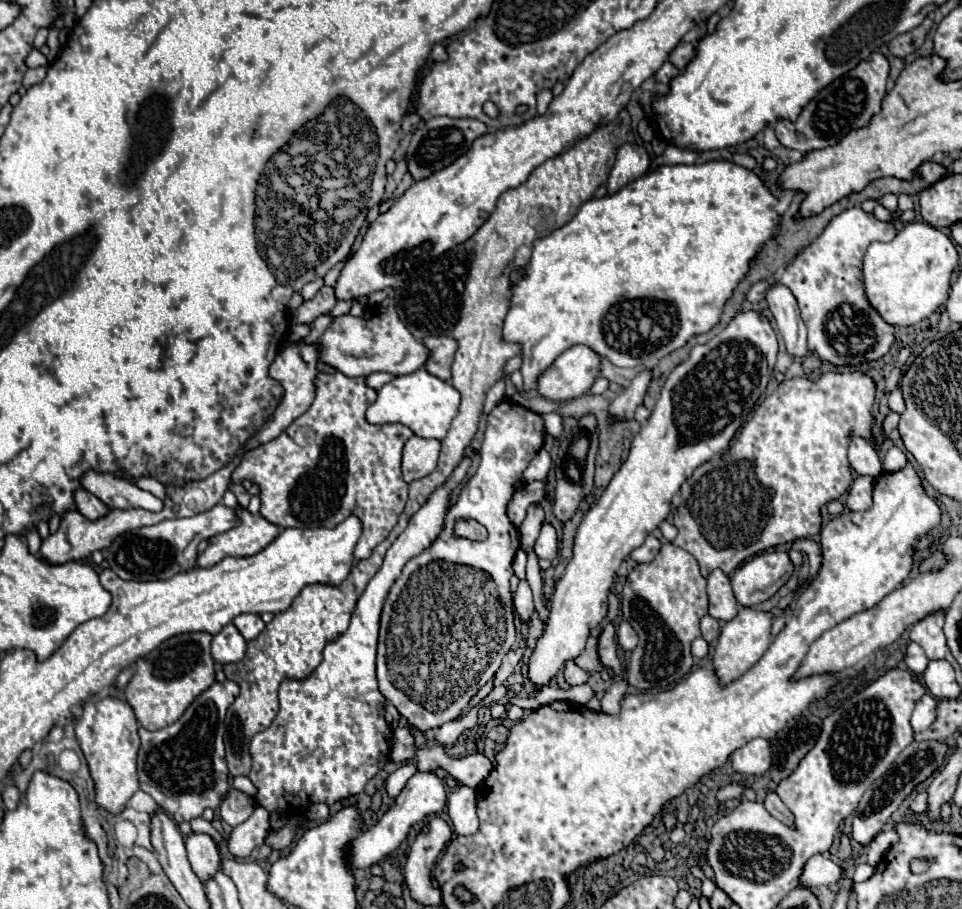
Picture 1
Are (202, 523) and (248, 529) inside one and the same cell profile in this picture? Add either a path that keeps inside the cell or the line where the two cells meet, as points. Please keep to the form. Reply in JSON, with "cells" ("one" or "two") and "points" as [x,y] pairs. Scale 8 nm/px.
{"cells":"two","points":[[207,540],[211,539],[214,535],[224,534],[231,530],[231,528],[239,526],[239,508]]}

